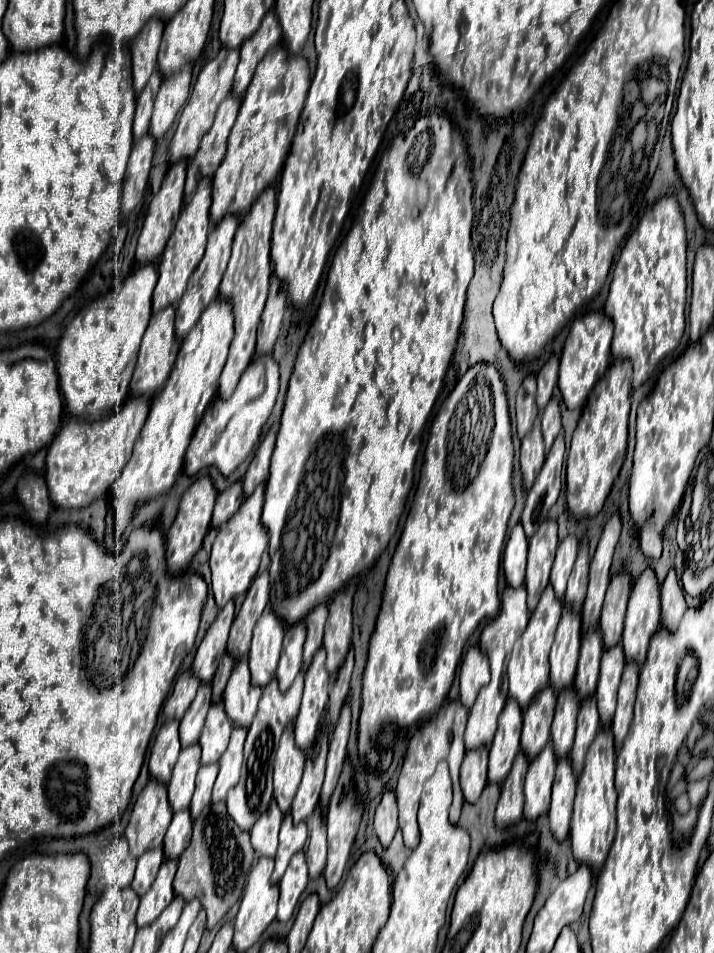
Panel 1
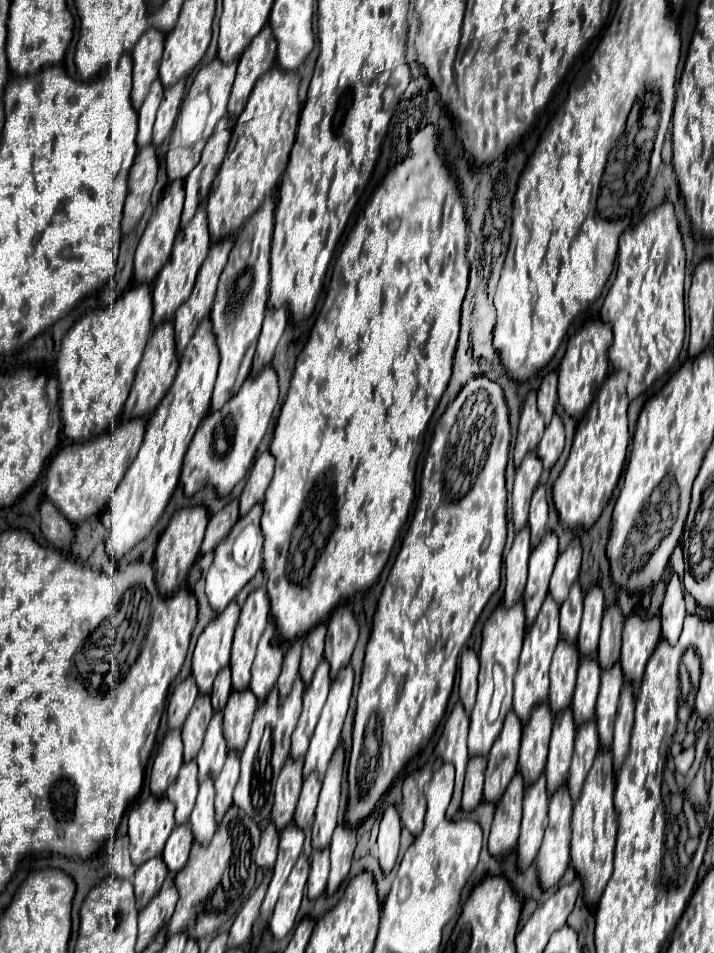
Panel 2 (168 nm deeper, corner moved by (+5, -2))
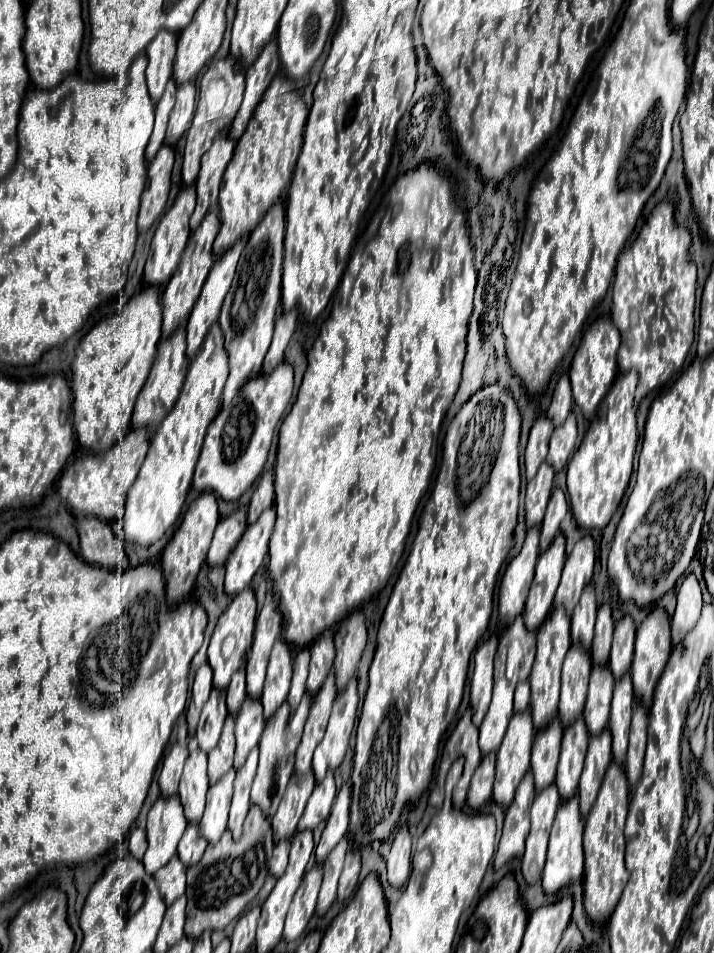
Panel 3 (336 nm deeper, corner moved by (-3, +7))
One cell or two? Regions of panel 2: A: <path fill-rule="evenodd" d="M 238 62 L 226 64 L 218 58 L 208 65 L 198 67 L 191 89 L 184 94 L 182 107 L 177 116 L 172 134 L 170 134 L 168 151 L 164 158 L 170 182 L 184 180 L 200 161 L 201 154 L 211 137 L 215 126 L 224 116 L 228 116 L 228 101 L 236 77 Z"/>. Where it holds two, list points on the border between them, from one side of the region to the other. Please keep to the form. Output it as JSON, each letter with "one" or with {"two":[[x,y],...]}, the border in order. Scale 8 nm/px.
{"A":"one"}

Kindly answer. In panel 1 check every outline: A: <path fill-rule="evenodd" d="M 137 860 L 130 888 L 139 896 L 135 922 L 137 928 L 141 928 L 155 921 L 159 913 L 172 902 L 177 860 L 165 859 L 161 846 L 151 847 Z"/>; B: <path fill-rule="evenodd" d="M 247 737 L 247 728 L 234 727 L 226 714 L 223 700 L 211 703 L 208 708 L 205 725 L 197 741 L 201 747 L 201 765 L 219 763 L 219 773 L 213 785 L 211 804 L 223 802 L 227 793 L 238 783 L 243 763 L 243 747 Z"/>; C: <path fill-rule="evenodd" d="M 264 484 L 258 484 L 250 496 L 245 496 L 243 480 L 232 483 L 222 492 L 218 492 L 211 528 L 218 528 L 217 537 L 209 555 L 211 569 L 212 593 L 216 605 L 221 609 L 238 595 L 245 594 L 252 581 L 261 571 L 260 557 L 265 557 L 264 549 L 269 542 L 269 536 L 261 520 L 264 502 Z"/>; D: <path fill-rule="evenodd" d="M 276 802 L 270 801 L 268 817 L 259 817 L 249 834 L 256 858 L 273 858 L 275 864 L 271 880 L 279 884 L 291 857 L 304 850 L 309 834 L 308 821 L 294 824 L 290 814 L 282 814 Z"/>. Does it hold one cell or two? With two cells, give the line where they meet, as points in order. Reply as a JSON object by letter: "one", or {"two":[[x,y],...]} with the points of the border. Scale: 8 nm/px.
{"A":{"two":[[165,859],[158,867],[155,877],[147,890],[139,897]]},"B":{"two":[[234,727],[230,732],[227,745],[217,762]]},"C":{"two":[[245,496],[240,506],[218,528]]},"D":{"two":[[283,814],[278,830],[278,846],[274,858]]}}

